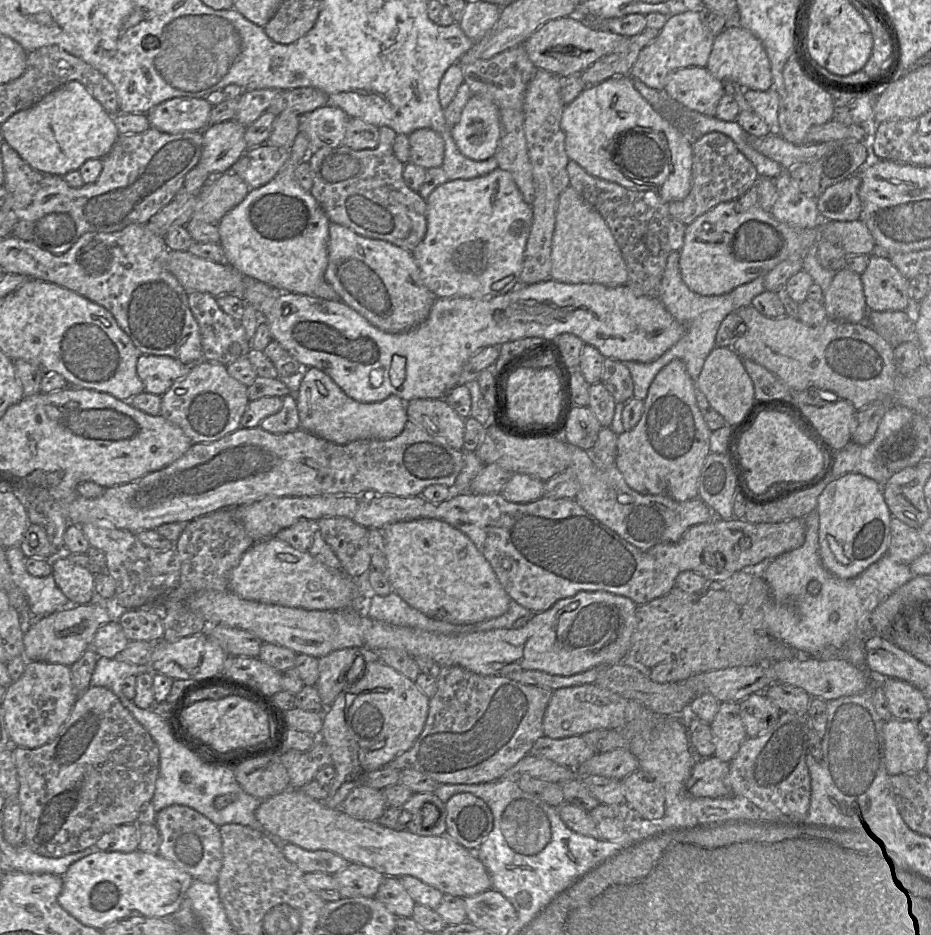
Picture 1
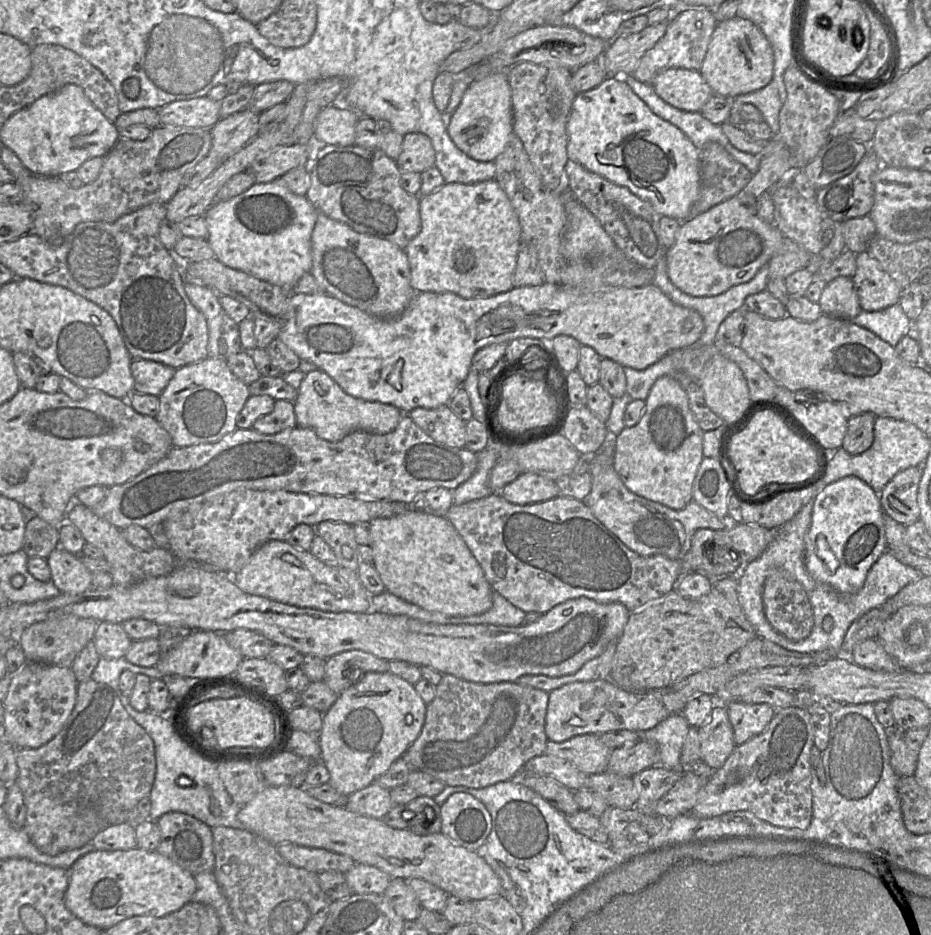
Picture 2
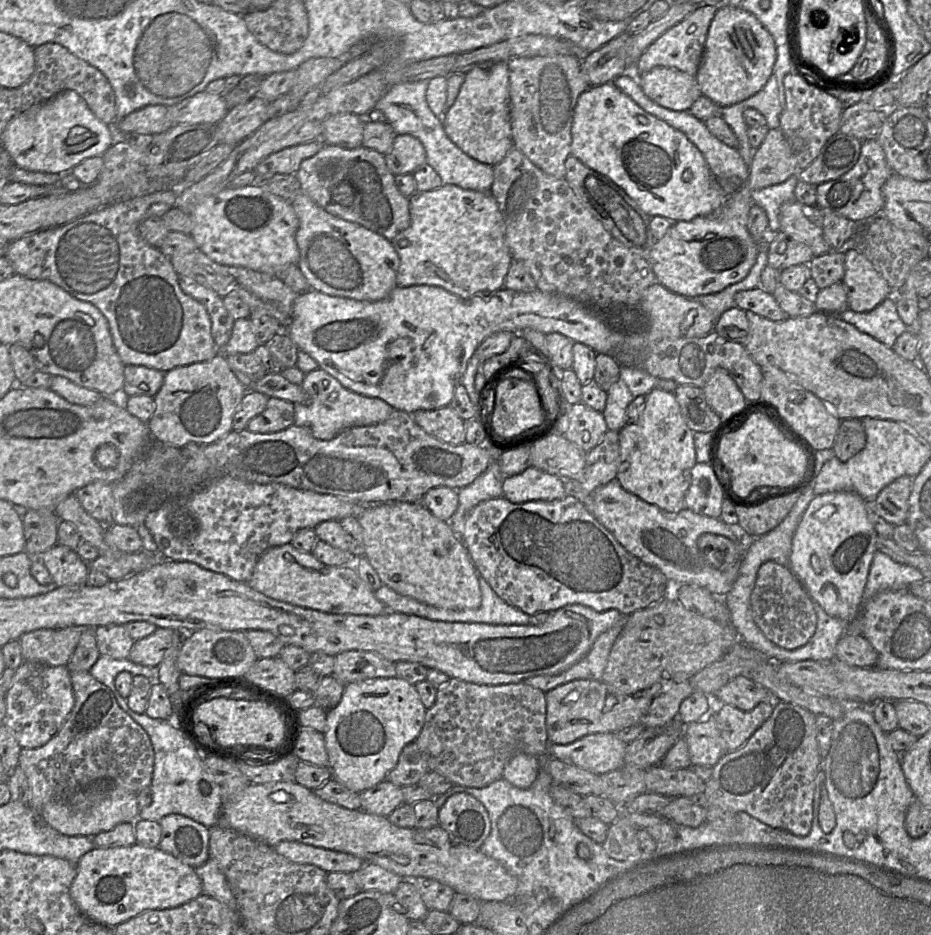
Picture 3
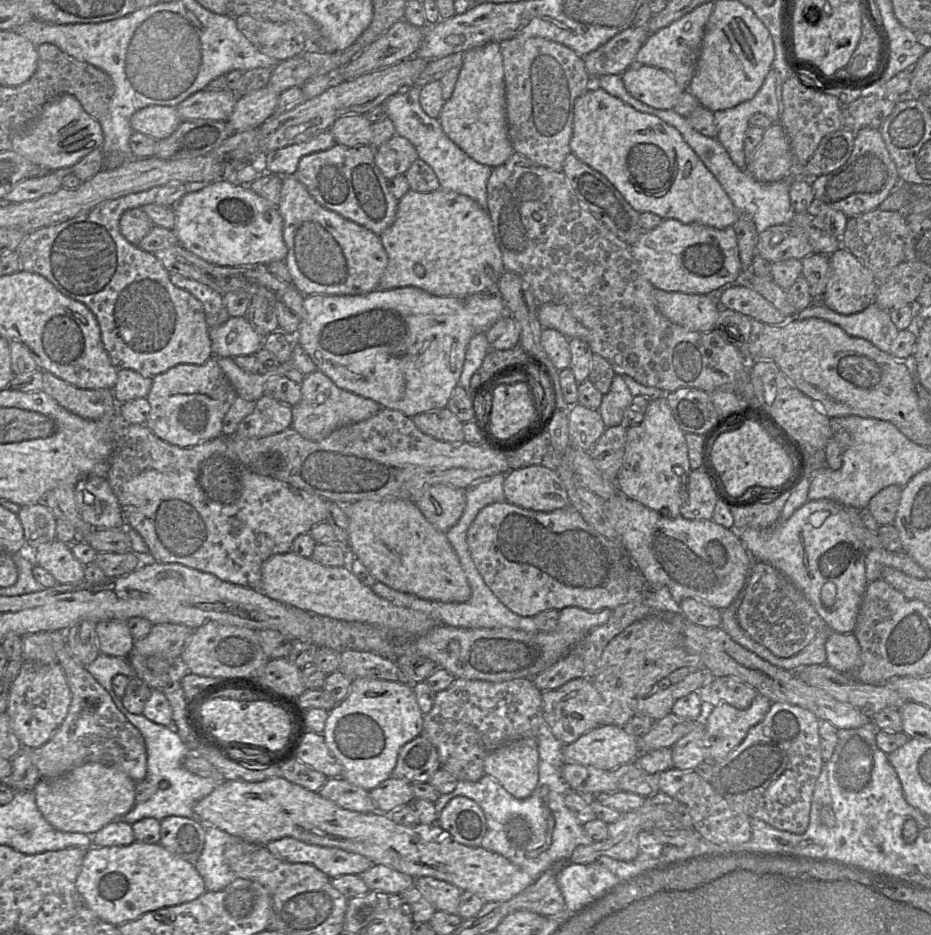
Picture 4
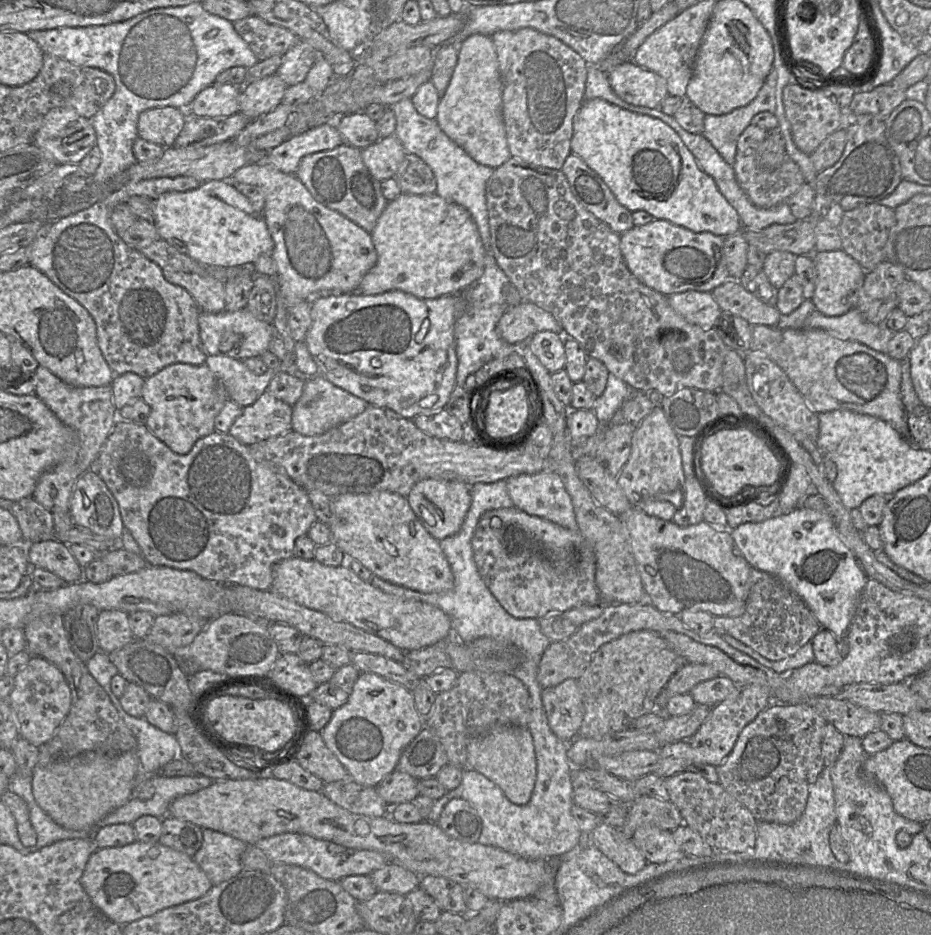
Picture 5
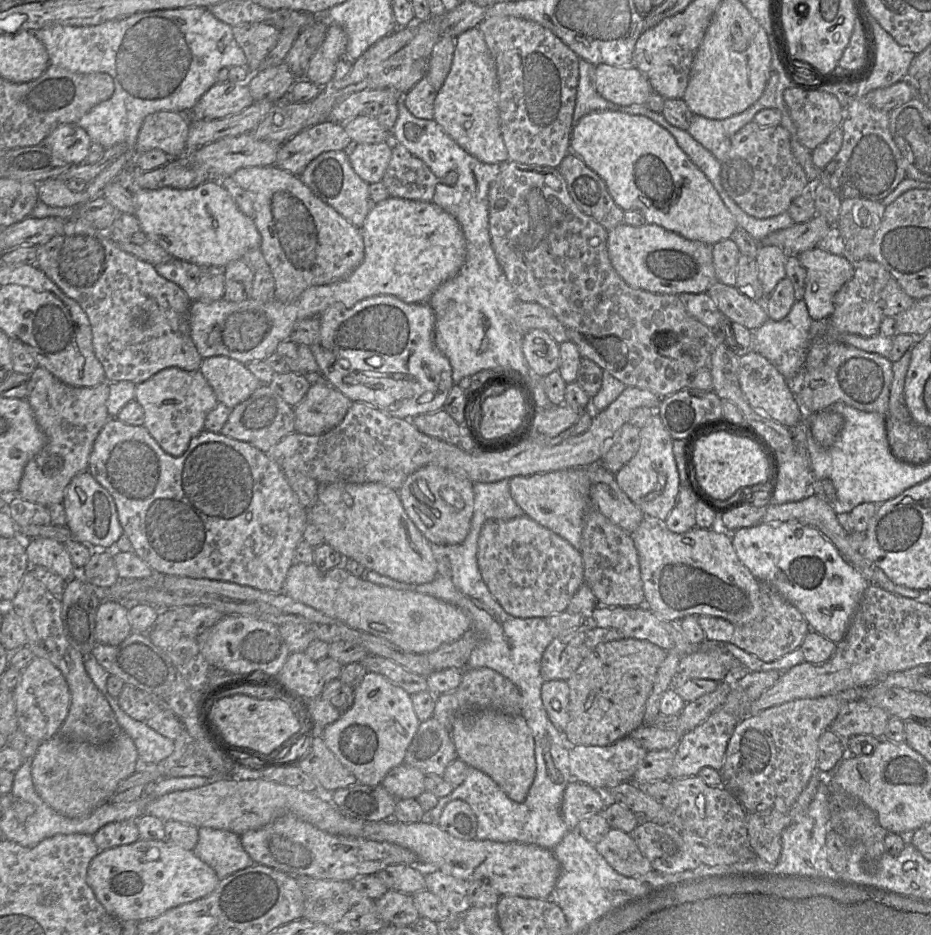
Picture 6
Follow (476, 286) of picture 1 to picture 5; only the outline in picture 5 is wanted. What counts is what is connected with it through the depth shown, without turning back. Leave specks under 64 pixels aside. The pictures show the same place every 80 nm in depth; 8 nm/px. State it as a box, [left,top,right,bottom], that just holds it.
[351,193,486,299]

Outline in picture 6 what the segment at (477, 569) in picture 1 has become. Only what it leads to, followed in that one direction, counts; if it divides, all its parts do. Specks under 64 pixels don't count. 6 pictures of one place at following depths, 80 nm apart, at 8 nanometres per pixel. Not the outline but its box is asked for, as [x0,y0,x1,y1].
[307,482,438,584]

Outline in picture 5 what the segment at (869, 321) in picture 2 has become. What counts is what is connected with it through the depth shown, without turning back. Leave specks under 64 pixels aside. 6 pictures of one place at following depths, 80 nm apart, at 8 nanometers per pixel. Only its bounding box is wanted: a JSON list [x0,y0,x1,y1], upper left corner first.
[802,308,895,353]

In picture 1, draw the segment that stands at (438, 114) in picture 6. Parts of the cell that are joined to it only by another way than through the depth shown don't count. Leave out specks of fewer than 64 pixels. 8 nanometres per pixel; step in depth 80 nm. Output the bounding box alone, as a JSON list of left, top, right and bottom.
[451,95,501,161]

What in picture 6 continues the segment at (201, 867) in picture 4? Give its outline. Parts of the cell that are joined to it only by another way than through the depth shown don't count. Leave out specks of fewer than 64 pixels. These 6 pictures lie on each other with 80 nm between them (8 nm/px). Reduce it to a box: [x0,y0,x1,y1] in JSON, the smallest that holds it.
[192,827,254,880]

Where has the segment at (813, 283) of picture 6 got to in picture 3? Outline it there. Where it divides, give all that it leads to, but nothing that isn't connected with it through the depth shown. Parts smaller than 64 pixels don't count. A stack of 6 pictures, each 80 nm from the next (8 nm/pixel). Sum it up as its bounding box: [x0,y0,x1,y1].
[841,247,892,312]

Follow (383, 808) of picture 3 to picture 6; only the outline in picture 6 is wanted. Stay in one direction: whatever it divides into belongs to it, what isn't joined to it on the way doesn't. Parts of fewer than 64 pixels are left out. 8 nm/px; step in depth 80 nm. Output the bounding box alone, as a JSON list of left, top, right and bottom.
[381,763,426,799]

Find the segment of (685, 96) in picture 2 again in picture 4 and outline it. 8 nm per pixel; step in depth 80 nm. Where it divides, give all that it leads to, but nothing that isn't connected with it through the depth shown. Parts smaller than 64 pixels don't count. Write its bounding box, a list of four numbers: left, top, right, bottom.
[621,64,685,110]

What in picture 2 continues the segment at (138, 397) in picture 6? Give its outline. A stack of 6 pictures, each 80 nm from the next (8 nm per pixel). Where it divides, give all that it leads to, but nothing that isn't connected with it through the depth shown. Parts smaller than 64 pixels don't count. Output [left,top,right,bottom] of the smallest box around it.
[155,358,250,447]

